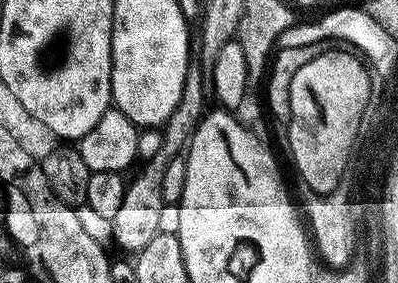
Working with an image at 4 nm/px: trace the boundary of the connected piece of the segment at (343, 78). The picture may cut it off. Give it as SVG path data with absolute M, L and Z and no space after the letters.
M344 49L323 53L315 61L307 61L291 81L289 151L306 188L320 196L339 185L352 146L359 141L360 119L371 98L369 71L353 55Z

